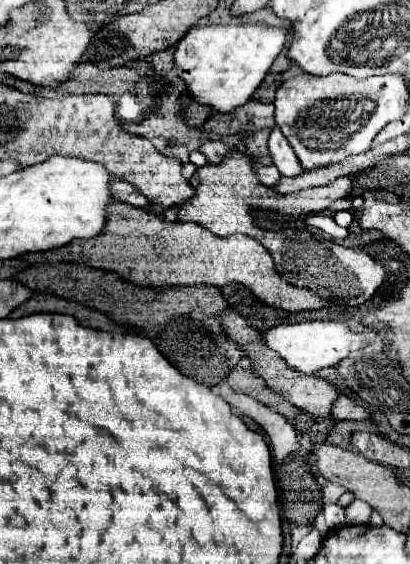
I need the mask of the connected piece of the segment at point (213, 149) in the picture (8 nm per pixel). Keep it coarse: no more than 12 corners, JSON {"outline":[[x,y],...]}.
{"outline":[[220,140],[202,142],[200,152],[210,164],[222,162],[228,148]]}

